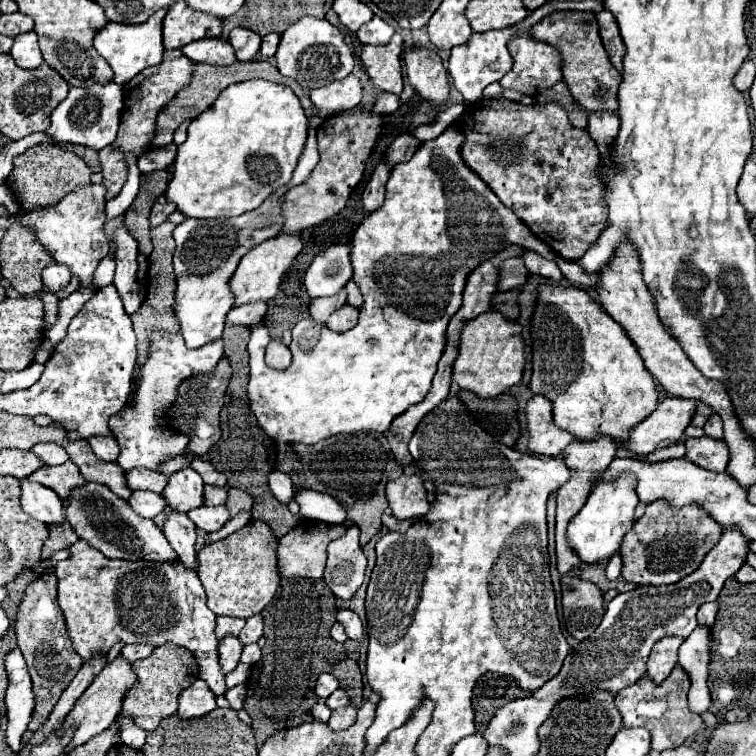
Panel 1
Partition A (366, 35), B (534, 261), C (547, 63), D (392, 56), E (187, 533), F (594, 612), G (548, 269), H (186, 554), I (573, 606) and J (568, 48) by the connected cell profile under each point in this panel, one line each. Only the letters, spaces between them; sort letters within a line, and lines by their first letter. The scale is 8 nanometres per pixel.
A
B G
C
D
E H
F I
J

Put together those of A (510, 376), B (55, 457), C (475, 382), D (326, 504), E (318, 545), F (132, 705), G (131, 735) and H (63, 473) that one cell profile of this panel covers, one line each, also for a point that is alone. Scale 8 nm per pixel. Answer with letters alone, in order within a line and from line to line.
A C
B
D
E
F
G
H

